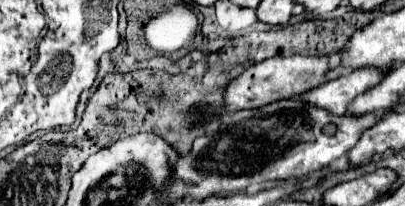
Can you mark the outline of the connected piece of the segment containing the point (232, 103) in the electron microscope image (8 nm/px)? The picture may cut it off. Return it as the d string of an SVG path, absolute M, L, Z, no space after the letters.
M292 55L292 57L270 57L262 63L256 63L252 67L248 67L238 79L234 79L228 89L226 89L226 107L220 111L220 115L224 111L240 111L240 109L256 109L256 107L264 107L272 101L278 99L288 99L288 97L296 97L300 93L306 93L322 83L328 81L328 73L330 73L330 63L328 63L328 55L320 55L320 57L304 57L304 55Z

